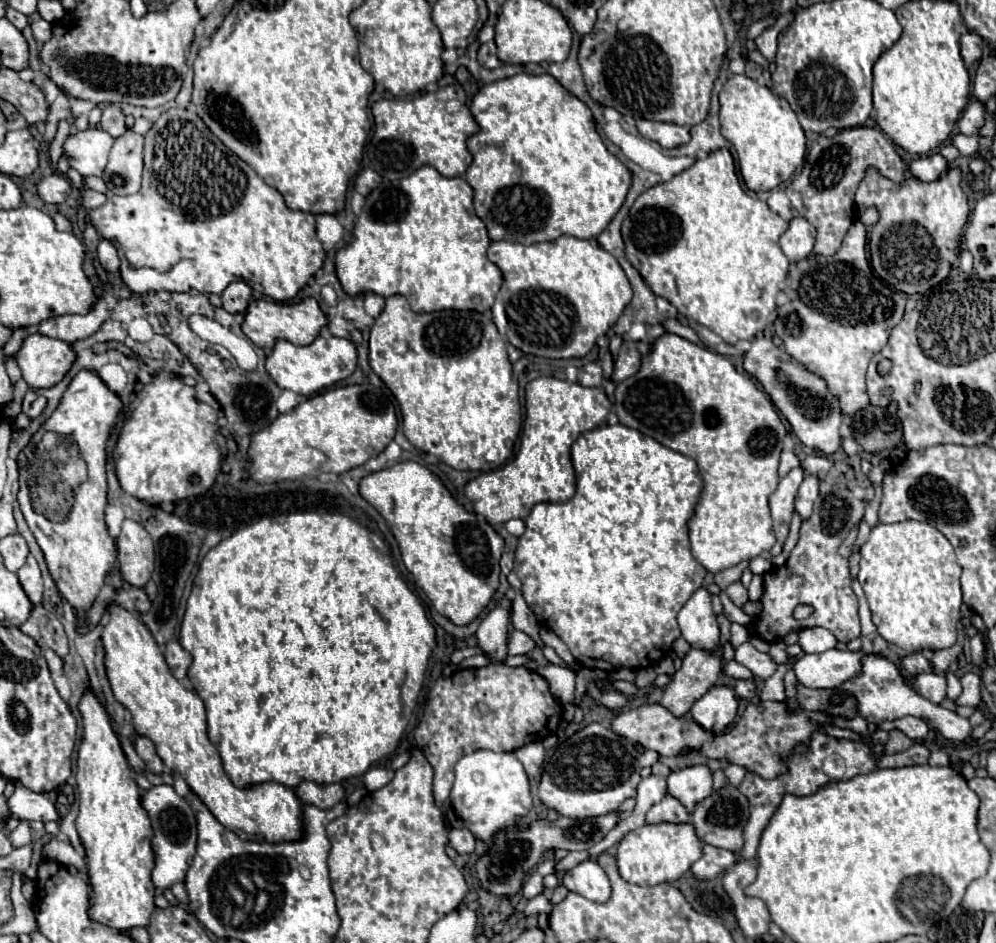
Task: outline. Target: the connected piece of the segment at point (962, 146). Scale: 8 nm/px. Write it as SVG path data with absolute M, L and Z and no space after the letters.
M958 133L952 137L952 145L960 151L960 155L970 157L970 155L974 155L974 151L978 151L978 135L968 137L968 135Z

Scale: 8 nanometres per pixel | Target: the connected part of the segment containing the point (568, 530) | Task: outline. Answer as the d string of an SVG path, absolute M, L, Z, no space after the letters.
M604 425L596 427L592 431L582 433L574 445L572 445L572 465L576 471L576 493L570 501L566 503L538 503L526 517L526 531L518 539L516 547L516 569L514 573L522 581L522 597L526 599L528 607L536 615L536 619L552 629L572 651L574 659L588 667L588 669L602 669L602 671L612 671L614 667L630 667L630 669L640 669L646 667L652 661L660 661L664 653L670 651L672 643L680 637L678 621L676 615L682 609L682 605L690 599L690 595L702 587L706 569L692 557L690 553L690 541L688 541L688 519L692 517L694 505L700 499L702 491L702 477L698 473L696 461L672 451L658 441L642 435L636 429L630 429L626 425Z

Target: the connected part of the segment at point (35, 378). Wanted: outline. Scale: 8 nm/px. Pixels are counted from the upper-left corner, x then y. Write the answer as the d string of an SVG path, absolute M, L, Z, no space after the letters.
M34 333L22 341L14 359L20 365L22 379L28 387L42 389L62 381L72 367L76 353L70 343Z

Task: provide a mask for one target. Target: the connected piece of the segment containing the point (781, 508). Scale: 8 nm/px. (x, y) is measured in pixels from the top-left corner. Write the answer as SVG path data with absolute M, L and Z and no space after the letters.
M802 467L792 469L786 477L780 479L778 489L768 499L772 521L774 521L774 533L776 533L776 545L770 549L772 557L782 551L782 545L788 537L788 527L790 527L790 519L794 513L794 497L804 477L806 477L806 471Z

